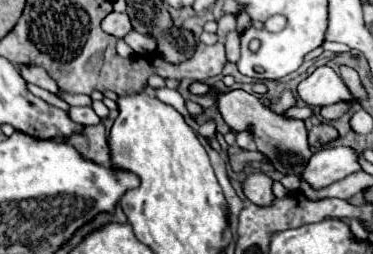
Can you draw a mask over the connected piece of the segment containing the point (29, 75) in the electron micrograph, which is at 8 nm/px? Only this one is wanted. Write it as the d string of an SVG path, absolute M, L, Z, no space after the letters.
M22 66L22 68L20 68L20 74L22 74L22 78L24 78L28 84L36 84L36 86L48 90L48 92L54 92L54 94L58 92L56 82L54 82L54 80L46 74L46 70L40 68L40 66Z

